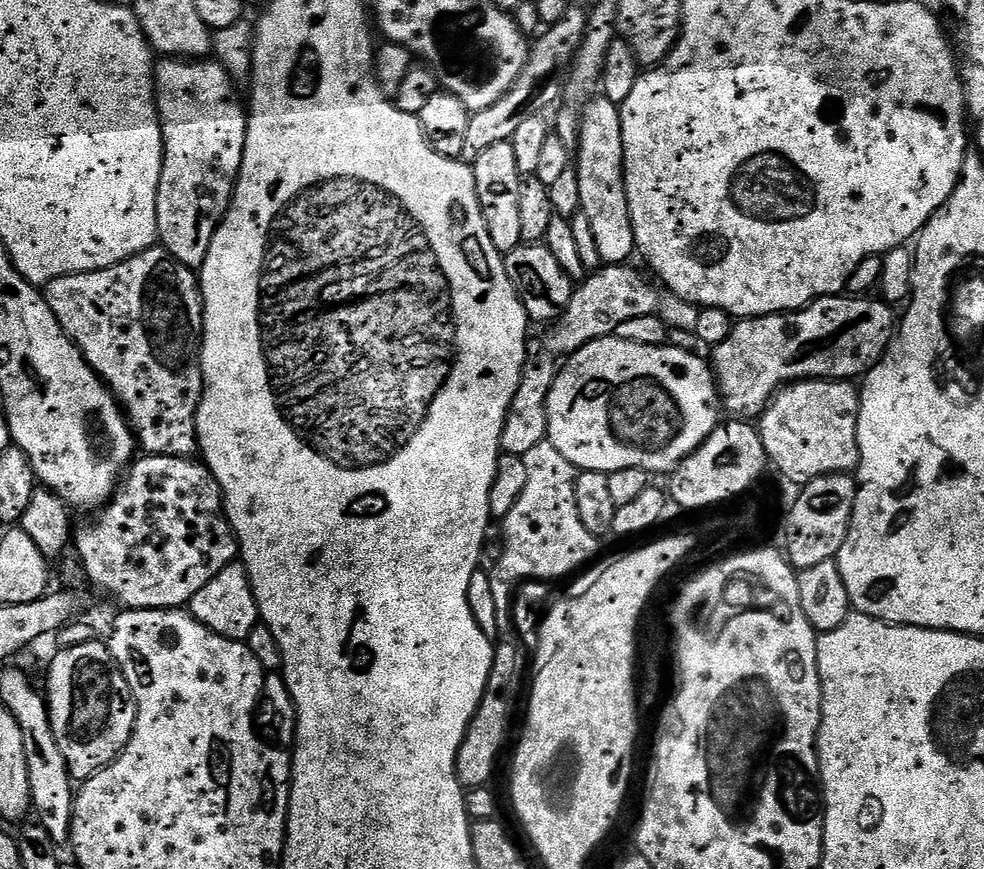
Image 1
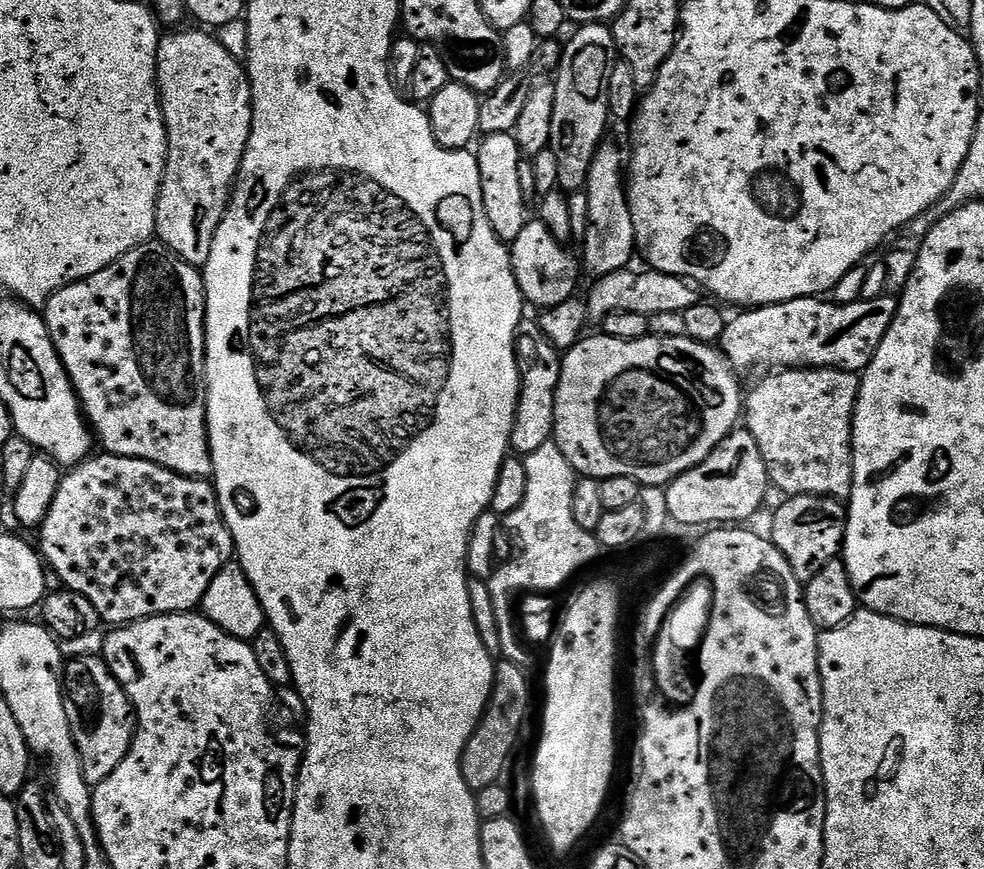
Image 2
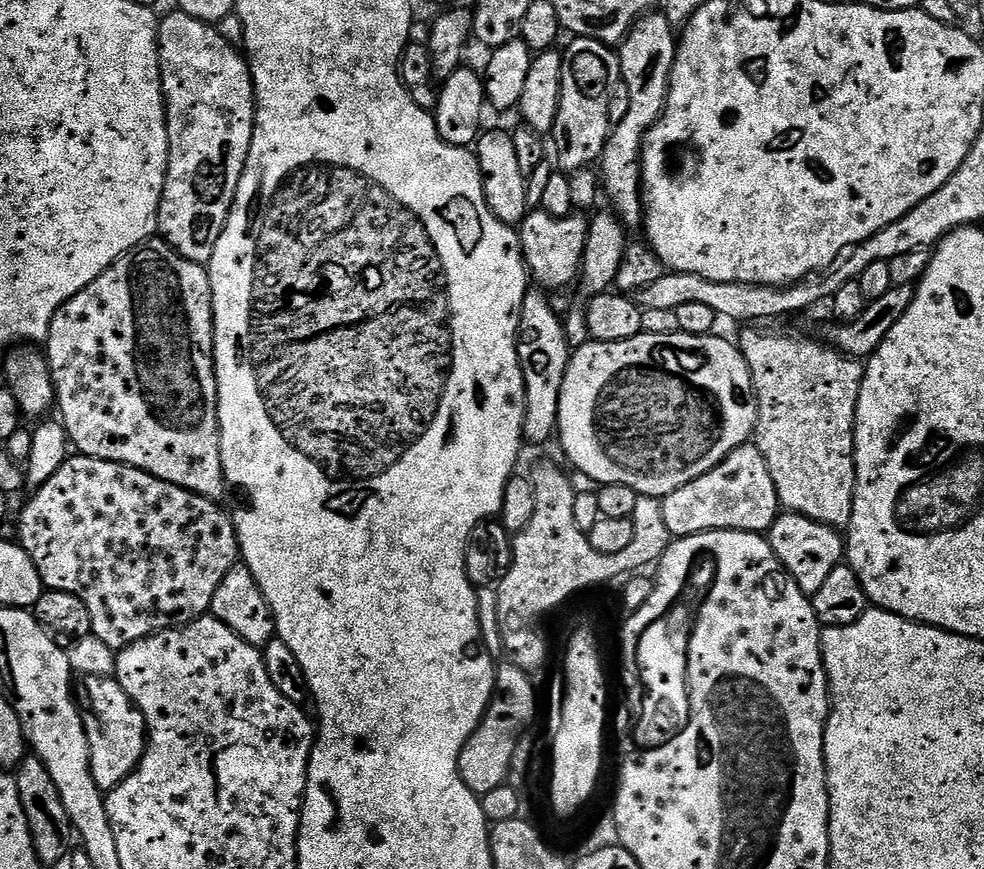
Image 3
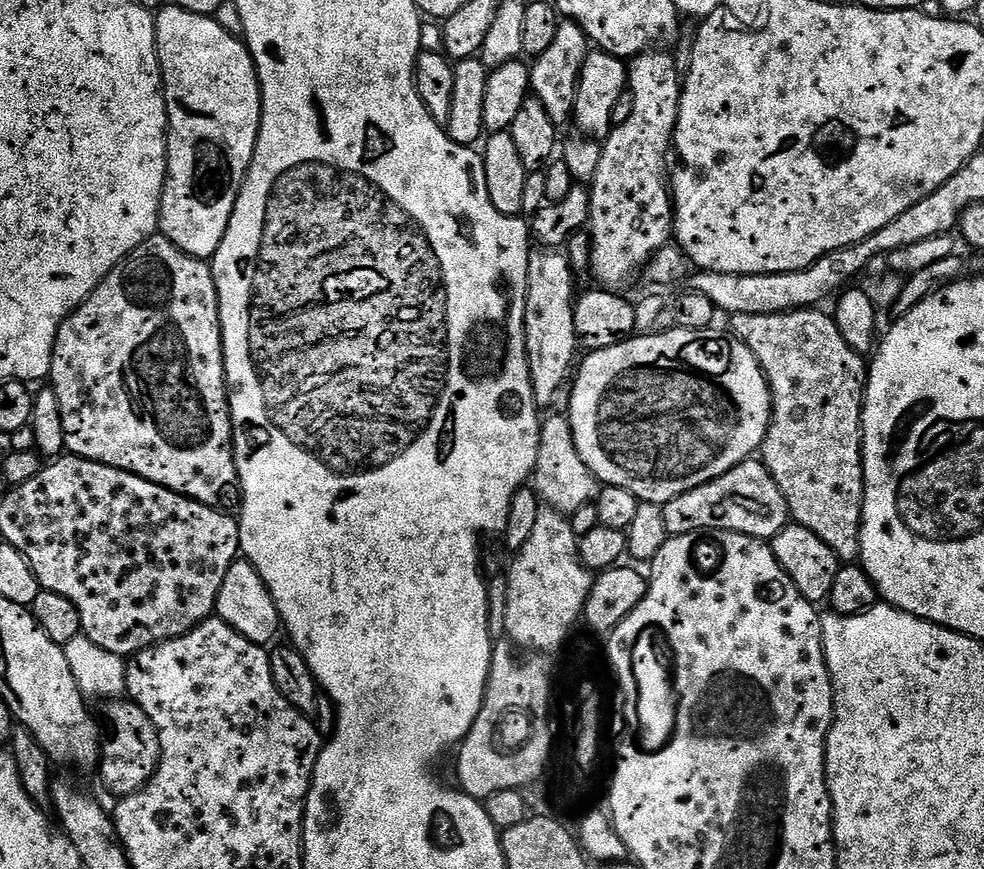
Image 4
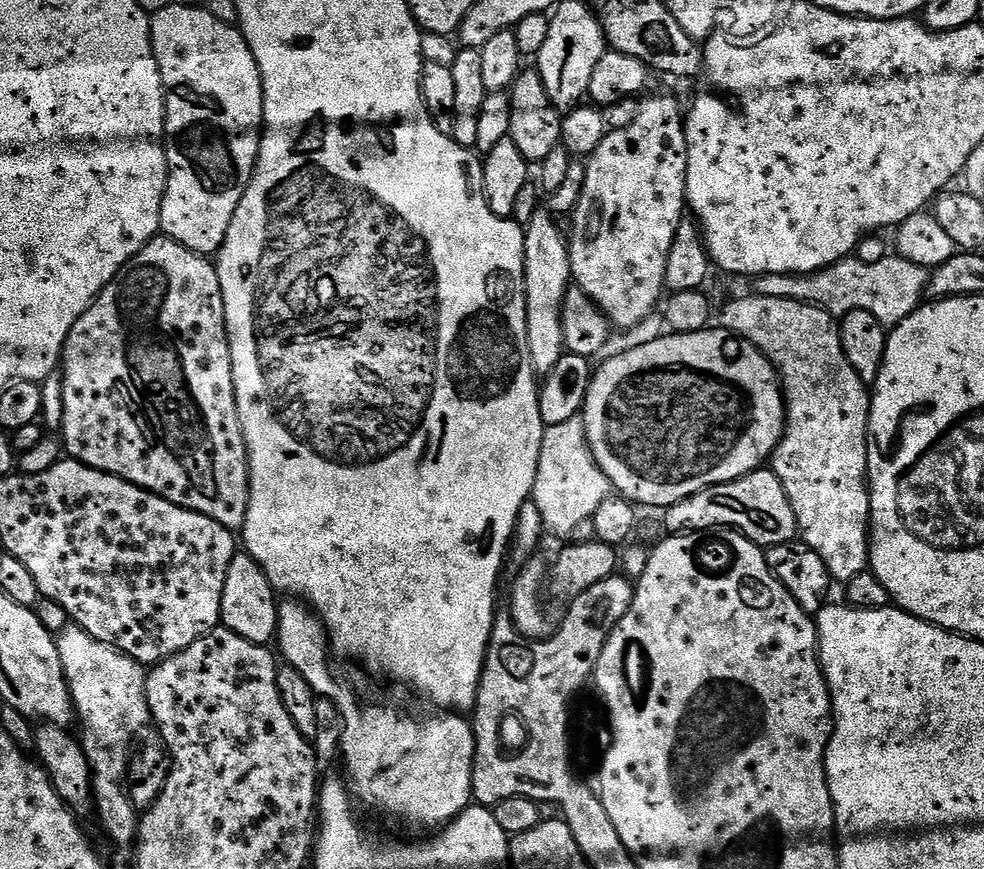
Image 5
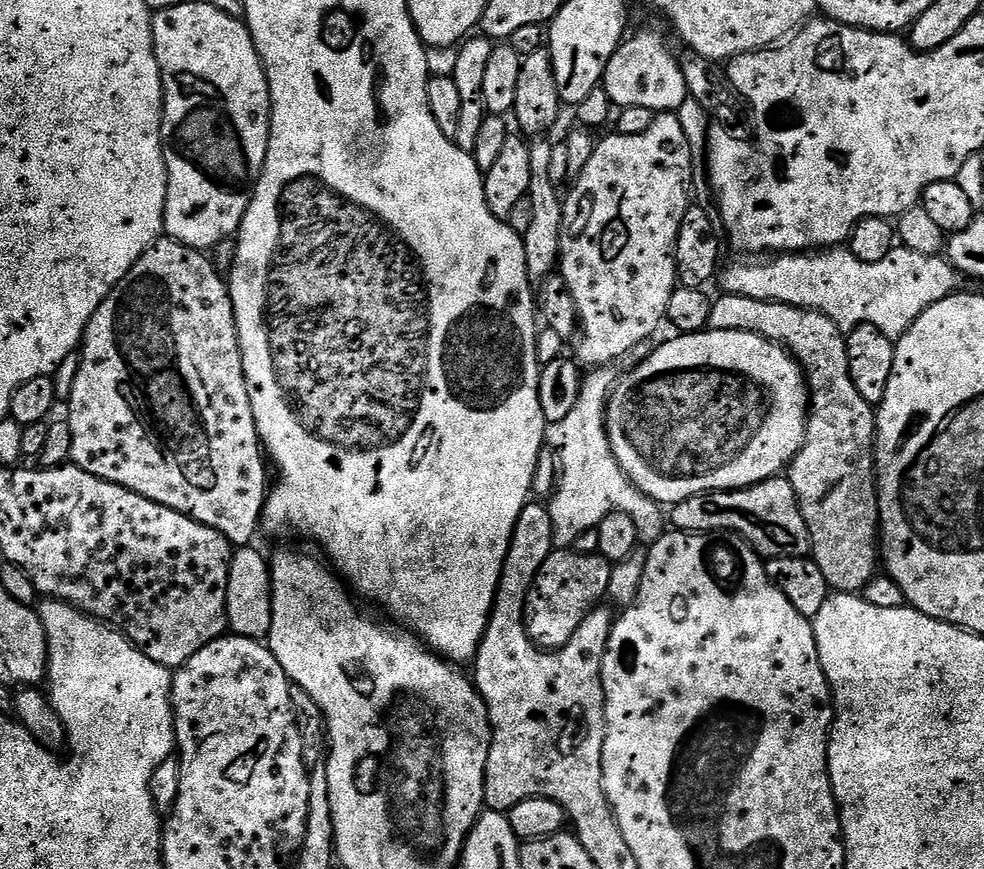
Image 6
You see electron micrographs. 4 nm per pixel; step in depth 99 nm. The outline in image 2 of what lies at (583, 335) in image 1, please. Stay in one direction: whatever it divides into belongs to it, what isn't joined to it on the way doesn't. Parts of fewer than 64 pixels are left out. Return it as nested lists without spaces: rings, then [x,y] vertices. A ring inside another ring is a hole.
[[[631,267],[606,274],[595,281],[596,285],[586,295],[588,315],[593,321],[602,322],[616,312],[642,314],[649,318],[683,314],[687,308],[701,303],[702,292],[683,276],[671,276],[665,272],[644,270],[644,273],[632,272]]]

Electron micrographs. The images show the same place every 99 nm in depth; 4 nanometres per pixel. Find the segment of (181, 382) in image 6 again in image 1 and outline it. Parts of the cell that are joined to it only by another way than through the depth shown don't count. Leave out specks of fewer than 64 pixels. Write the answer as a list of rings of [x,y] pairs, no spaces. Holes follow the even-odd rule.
[[[157,246],[109,268],[54,278],[43,293],[64,333],[75,342],[96,375],[111,388],[134,429],[139,447],[149,456],[195,457],[196,412],[204,397],[204,370],[200,363],[204,297],[200,295],[197,273]]]

